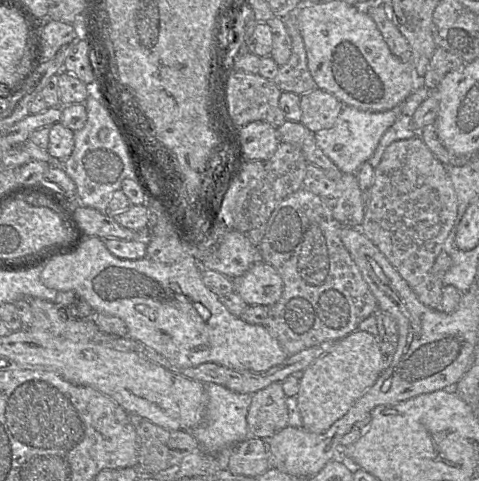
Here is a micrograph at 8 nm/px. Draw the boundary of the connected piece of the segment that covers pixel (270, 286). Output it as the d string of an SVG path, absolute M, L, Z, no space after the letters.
M256 262L243 275L230 278L236 292L247 305L269 307L276 303L283 292L283 281L270 264Z

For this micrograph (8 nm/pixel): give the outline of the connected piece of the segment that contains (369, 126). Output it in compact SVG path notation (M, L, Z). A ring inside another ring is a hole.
M402 104L378 112L344 105L332 128L314 133L316 143L342 173L356 173L360 165L370 159L382 135L395 122L401 110Z

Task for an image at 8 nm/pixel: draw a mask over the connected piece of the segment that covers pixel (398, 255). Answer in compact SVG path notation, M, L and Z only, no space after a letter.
M420 135L392 142L374 168L360 230L385 255L418 300L437 311L441 311L443 284L442 278L434 276L432 266L456 216L457 197L451 178Z

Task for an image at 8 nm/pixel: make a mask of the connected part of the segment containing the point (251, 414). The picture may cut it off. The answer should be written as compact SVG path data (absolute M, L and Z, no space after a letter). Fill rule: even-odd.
M274 382L251 395L247 415L249 435L267 440L288 426L288 410L282 383Z

